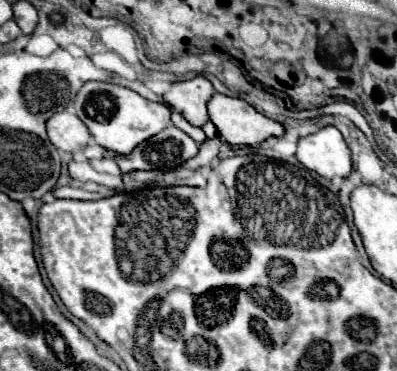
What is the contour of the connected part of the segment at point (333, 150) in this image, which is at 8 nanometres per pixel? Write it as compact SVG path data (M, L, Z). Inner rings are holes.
M326 125L298 143L298 161L320 177L348 177L352 173L352 155L342 133Z

